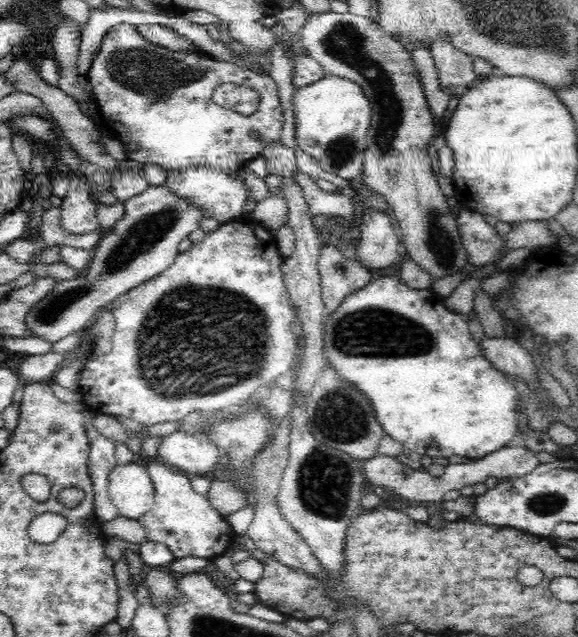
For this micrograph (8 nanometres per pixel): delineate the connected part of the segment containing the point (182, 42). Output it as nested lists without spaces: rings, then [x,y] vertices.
[[[144,24],[134,25],[134,28],[140,32],[140,35],[146,41],[174,52],[194,53],[195,51],[200,51],[190,40],[180,34],[176,34],[176,31],[166,25]]]

